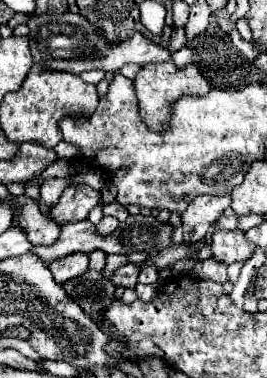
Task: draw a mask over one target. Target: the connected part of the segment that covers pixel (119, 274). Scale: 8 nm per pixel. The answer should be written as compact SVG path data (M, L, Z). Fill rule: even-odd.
M127 263L127 265L119 267L119 269L113 273L111 281L113 281L115 285L123 285L123 287L135 287L135 283L137 283L137 275L139 275L141 265L143 265L143 263Z

